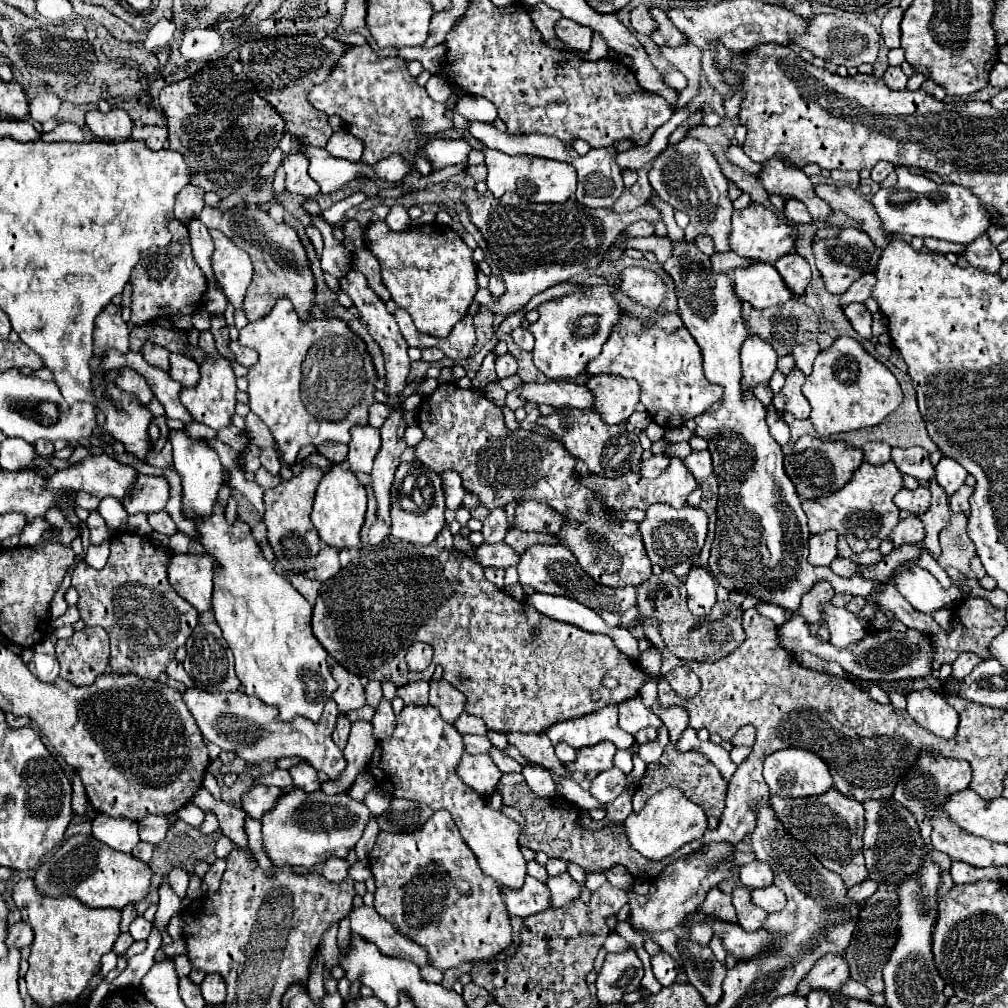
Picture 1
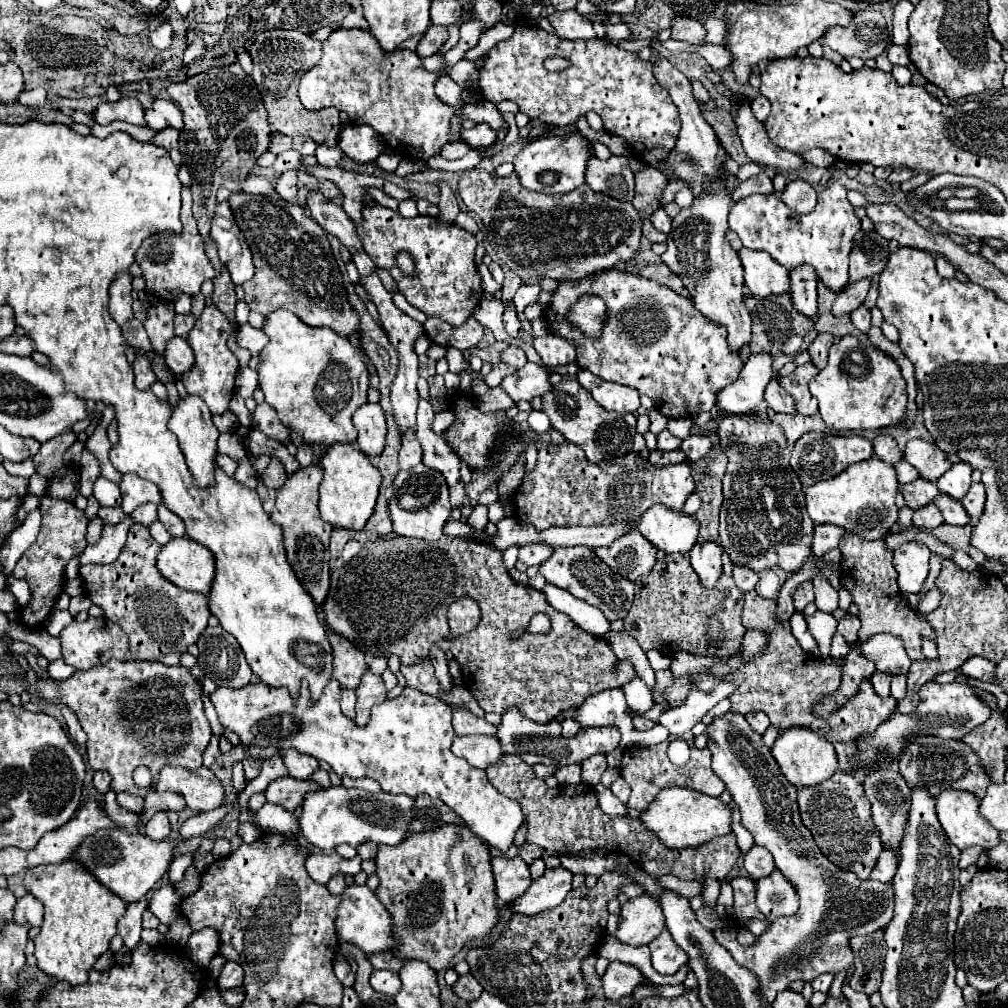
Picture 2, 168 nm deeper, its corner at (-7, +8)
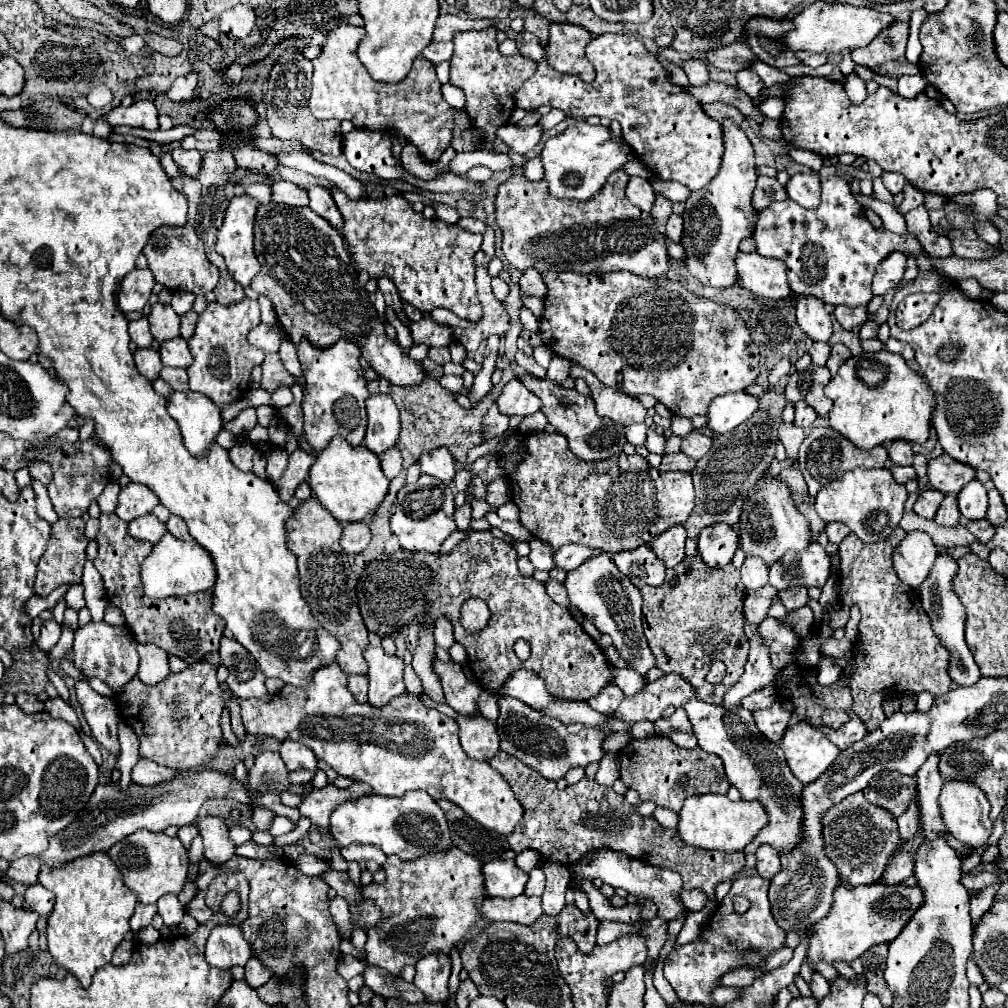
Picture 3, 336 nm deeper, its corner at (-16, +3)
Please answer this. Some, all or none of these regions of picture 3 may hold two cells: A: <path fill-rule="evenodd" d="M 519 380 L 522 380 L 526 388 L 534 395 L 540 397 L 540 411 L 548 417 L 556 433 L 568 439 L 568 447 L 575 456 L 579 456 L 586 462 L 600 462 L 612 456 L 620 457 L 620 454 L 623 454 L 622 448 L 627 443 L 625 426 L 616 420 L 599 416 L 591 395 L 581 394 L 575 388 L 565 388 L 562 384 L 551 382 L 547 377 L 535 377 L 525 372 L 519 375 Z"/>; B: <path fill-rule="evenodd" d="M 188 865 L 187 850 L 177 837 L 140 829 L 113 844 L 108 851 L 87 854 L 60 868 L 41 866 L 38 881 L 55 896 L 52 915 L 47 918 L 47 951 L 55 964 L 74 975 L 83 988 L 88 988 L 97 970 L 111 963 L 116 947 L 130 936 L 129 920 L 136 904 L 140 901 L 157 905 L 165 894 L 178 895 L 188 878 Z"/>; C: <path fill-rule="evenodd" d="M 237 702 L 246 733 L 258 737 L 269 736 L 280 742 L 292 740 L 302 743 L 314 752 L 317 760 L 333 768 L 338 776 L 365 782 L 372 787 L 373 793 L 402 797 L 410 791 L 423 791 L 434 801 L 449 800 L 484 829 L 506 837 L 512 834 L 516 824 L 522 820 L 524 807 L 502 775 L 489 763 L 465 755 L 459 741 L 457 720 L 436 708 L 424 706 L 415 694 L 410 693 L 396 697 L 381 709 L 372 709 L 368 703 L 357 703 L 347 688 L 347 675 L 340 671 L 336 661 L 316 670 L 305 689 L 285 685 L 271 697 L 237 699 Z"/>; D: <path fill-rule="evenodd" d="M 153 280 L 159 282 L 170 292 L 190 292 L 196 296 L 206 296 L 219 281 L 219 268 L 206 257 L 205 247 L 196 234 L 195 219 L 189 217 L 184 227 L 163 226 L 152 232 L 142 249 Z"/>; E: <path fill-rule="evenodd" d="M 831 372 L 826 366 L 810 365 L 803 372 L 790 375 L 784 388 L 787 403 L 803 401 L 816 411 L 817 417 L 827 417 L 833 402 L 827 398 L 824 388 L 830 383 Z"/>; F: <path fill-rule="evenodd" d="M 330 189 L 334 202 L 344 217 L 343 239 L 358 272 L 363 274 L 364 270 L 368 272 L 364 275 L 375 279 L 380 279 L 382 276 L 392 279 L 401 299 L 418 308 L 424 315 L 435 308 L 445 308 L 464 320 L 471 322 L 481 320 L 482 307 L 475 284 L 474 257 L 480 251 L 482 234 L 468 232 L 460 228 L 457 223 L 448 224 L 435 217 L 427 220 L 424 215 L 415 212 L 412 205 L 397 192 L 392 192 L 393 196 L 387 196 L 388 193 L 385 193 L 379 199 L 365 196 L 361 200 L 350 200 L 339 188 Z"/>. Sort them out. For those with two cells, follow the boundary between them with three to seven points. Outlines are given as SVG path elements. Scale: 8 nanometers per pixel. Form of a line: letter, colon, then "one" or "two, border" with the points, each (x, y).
A: one
B: two, border (106, 851), (105, 854), (120, 872), (123, 883), (137, 897), (138, 901)
C: one
D: one
E: one
F: one

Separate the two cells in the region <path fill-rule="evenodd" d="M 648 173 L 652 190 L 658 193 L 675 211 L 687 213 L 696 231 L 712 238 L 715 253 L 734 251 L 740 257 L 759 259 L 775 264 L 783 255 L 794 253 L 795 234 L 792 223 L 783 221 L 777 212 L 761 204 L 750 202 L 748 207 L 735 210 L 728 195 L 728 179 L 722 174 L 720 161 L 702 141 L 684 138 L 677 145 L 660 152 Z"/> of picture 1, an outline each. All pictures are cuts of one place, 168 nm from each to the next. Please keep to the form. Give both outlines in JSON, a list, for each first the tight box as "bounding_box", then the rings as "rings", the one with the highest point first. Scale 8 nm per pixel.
[{"bounding_box":[648,137,735,253],"rings":[[[686,137],[677,145],[670,145],[660,152],[653,164],[648,179],[660,199],[674,207],[675,211],[687,213],[692,229],[712,238],[715,253],[733,251],[729,236],[735,209],[728,195],[728,179],[722,174],[720,161],[714,158],[710,148],[702,141]]]},{"bounding_box":[729,202,795,264],"rings":[[[750,202],[748,207],[734,210],[731,218],[729,243],[736,255],[759,259],[759,262],[775,264],[783,255],[794,253],[795,234],[792,223],[780,219],[777,212],[761,204]]]}]

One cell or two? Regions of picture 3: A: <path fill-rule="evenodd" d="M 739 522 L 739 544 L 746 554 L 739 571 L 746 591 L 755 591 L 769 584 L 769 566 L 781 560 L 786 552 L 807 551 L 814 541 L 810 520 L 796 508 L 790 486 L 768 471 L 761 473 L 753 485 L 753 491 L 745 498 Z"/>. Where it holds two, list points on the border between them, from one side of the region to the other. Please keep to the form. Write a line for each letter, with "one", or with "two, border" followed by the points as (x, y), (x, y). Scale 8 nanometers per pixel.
A: two, border (746, 557), (756, 556), (768, 567)

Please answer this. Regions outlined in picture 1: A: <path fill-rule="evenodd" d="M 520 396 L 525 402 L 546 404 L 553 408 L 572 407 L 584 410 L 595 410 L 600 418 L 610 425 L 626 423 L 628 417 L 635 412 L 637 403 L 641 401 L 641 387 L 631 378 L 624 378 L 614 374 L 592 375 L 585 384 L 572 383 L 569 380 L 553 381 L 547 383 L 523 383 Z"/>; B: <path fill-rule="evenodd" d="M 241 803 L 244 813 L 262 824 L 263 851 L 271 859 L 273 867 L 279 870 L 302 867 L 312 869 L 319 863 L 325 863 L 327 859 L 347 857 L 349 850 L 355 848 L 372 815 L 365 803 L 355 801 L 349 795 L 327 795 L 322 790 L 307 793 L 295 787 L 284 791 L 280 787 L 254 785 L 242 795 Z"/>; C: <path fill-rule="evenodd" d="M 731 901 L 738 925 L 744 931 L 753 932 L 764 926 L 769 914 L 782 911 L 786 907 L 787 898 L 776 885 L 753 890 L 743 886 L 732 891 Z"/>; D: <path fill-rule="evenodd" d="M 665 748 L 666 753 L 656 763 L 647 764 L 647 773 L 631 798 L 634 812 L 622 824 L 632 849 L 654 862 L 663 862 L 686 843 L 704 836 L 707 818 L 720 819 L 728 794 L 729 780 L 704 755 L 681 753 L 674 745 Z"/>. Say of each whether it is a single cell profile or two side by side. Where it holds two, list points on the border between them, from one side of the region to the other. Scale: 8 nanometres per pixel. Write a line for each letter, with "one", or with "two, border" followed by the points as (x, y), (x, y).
A: two, border (585, 384), (593, 396), (593, 409)
B: two, border (283, 790), (274, 805), (260, 819)
C: two, border (751, 890), (751, 900), (769, 913)
D: two, border (634, 812), (641, 809), (660, 789), (667, 786), (675, 786), (703, 810), (706, 818)

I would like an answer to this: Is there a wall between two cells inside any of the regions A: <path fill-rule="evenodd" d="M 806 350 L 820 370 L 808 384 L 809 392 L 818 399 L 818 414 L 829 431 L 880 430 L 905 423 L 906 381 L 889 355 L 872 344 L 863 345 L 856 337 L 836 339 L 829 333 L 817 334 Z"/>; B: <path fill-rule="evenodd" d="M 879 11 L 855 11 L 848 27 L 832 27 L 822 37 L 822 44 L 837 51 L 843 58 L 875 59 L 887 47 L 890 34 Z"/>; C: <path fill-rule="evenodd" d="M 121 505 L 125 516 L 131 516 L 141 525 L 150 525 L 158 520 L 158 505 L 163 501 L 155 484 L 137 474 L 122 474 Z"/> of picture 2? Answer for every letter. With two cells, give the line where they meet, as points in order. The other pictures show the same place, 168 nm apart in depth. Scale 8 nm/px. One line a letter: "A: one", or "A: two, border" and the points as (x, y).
A: two, border (837, 339), (828, 350), (827, 362), (820, 370)
B: one
C: two, border (157, 506), (153, 502), (145, 502), (131, 515)

